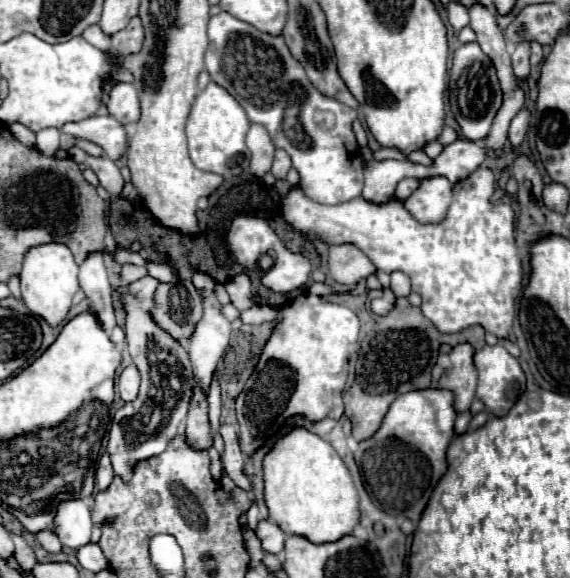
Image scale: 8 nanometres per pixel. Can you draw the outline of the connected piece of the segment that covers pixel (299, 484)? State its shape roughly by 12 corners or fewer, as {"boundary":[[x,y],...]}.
{"boundary":[[293,427],[263,457],[269,519],[327,543],[359,497],[331,443]]}

